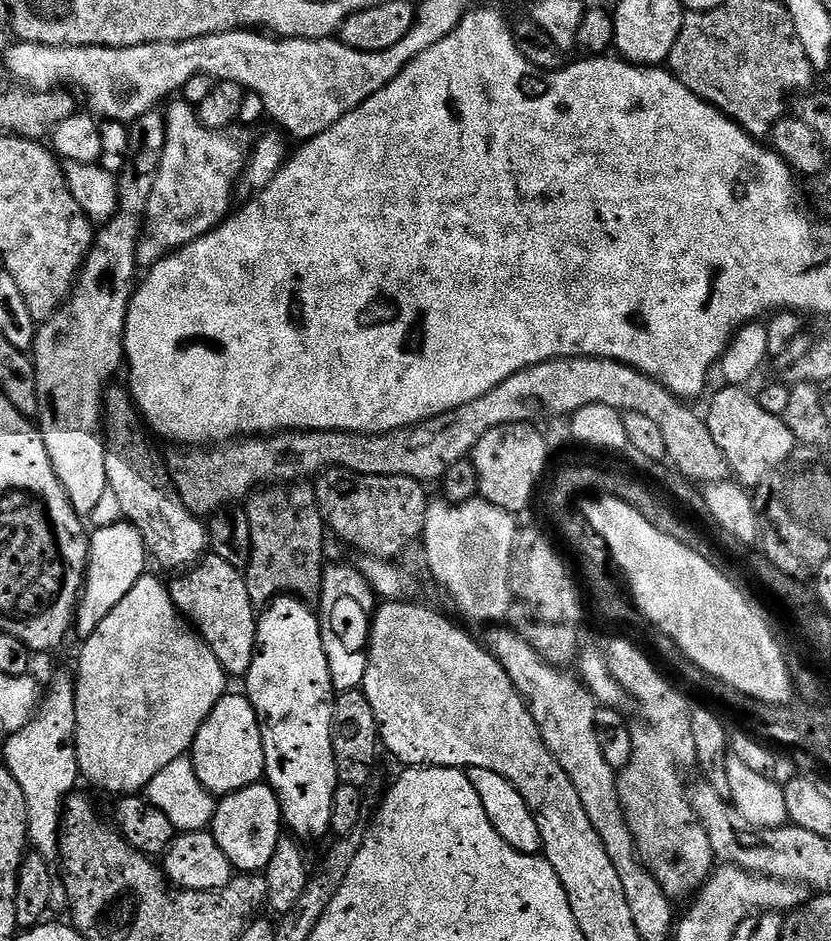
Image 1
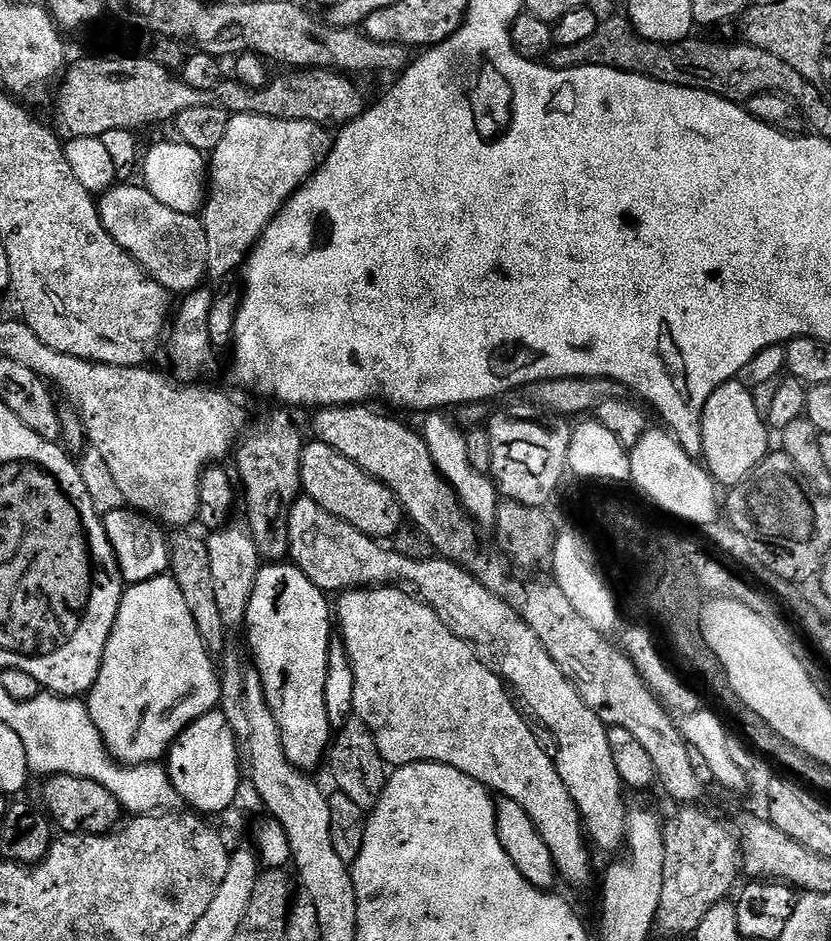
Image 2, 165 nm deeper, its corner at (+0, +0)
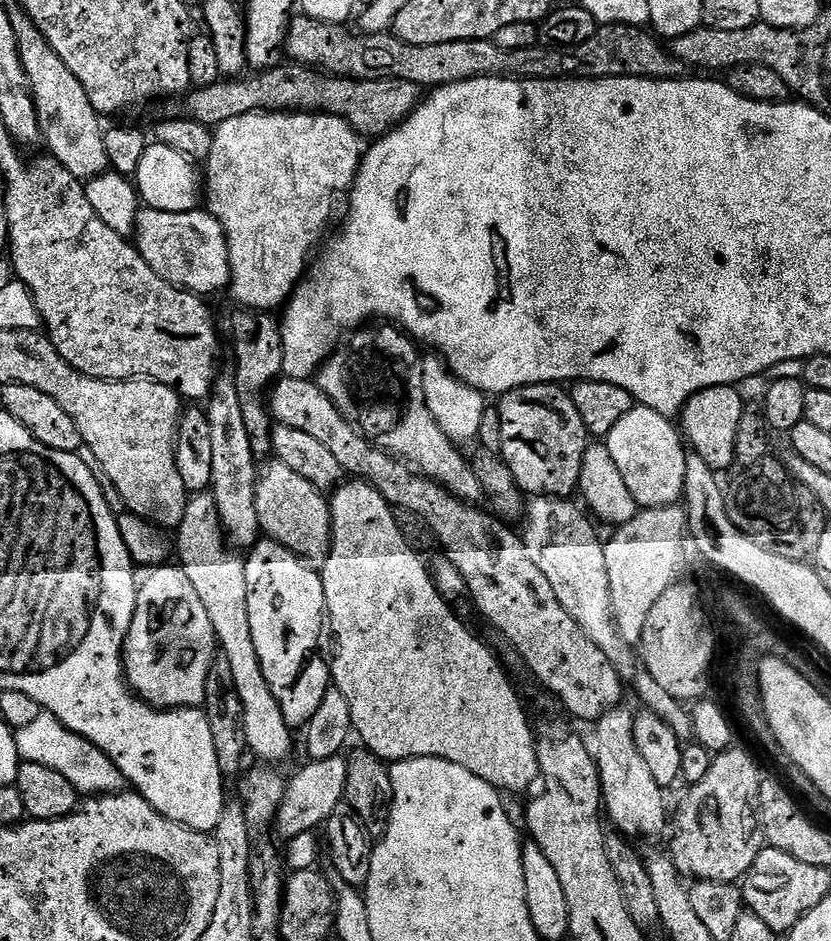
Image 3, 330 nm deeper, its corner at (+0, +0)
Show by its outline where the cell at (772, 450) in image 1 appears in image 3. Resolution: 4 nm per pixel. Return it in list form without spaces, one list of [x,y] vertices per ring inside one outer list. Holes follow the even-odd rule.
[[[731,384],[710,386],[698,394],[694,394],[684,404],[682,413],[682,436],[687,447],[698,453],[702,462],[711,466],[713,472],[723,474],[731,464],[737,463],[736,443],[738,442],[738,422],[742,422],[742,414],[746,403],[740,397],[739,387]]]

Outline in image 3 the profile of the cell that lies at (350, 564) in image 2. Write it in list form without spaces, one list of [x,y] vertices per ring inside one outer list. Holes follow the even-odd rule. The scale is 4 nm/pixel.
[[[272,462],[269,468],[261,467],[256,477],[254,506],[258,508],[260,531],[267,539],[277,540],[308,562],[320,562],[327,556],[332,523],[330,504],[325,493],[306,482],[306,478],[278,462]]]

